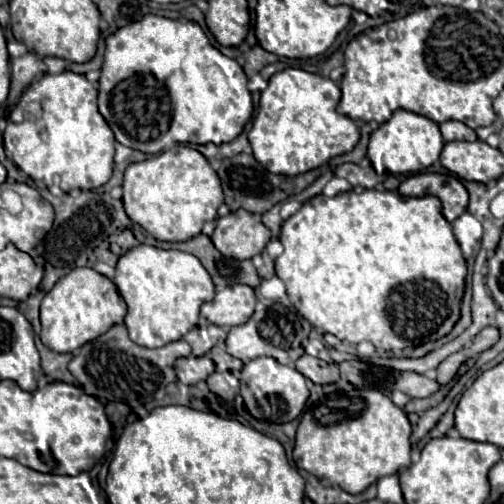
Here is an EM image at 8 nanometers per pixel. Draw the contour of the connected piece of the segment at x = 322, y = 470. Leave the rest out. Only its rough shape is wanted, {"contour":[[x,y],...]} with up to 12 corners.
{"contour":[[376,388],[303,413],[293,461],[357,495],[411,465],[407,413]]}

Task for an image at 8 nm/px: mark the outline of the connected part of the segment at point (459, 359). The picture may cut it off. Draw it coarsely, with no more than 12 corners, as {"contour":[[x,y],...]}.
{"contour":[[453,353],[437,367],[439,385],[451,383],[465,357]]}

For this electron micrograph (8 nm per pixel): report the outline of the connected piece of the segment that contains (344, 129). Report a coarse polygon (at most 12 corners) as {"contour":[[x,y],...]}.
{"contour":[[303,69],[271,75],[247,135],[267,171],[293,177],[349,153],[341,91]]}

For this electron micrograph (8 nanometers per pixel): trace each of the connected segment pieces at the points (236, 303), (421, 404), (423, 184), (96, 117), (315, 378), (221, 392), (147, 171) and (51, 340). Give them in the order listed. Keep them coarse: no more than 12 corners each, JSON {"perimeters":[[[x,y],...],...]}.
{"perimeters":[[[231,285],[201,307],[213,325],[243,325],[255,311],[249,285]],[[441,395],[433,399],[411,399],[405,411],[423,413],[437,405]],[[415,173],[399,185],[405,197],[439,197],[449,223],[469,205],[455,175]],[[43,75],[7,119],[5,155],[33,181],[97,189],[115,137],[97,89]],[[303,355],[295,363],[313,383],[335,383],[331,367]],[[215,371],[207,387],[221,399],[239,393],[240,382],[231,373]],[[175,145],[125,169],[125,213],[157,241],[199,235],[223,191]],[[77,267],[41,301],[41,341],[71,353],[123,323],[113,281]]]}

